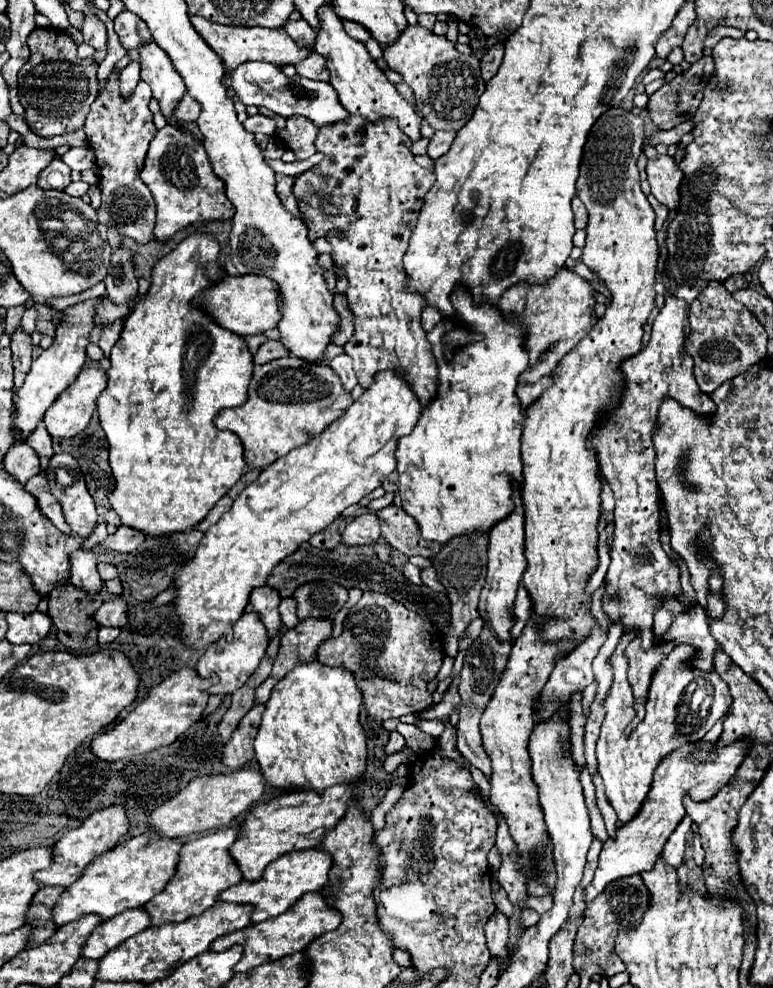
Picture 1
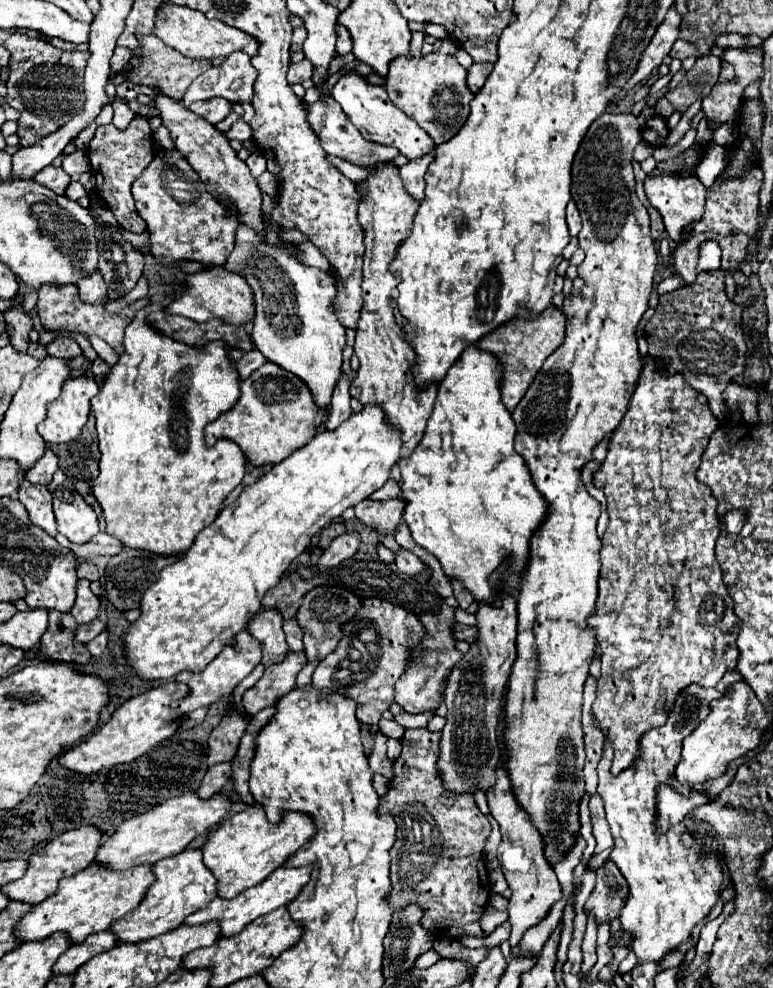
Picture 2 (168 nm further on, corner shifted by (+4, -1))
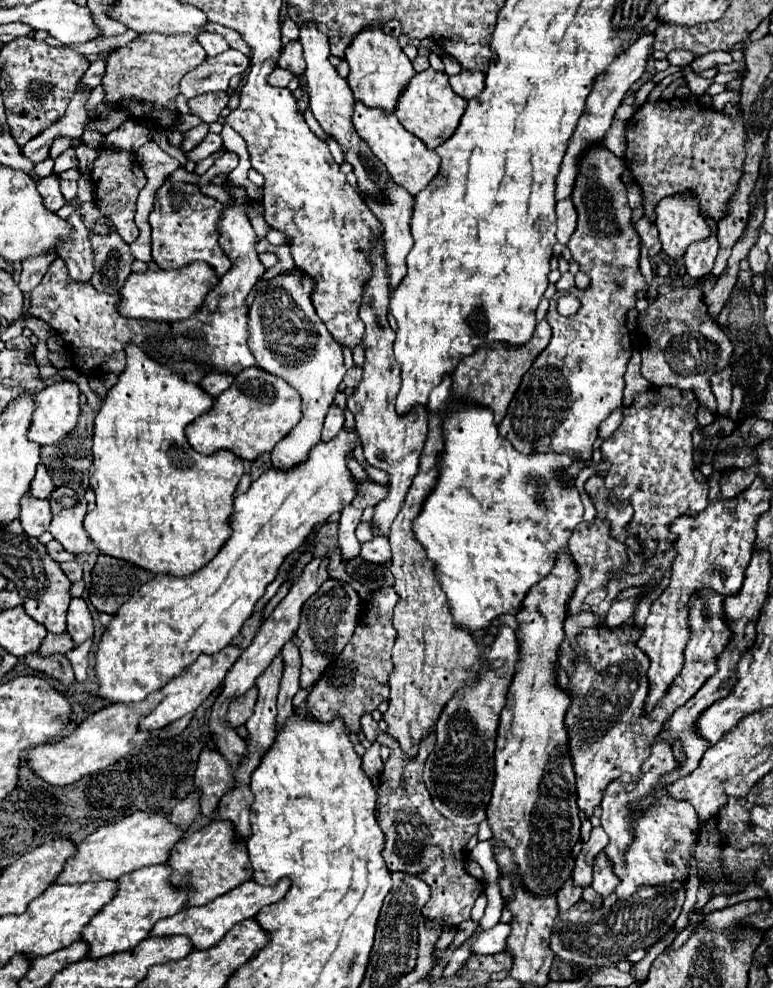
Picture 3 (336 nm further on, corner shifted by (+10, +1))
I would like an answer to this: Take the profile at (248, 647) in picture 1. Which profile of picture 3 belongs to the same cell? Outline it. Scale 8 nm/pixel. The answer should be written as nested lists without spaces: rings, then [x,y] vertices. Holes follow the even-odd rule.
[[[226,646],[222,652],[216,652],[216,654],[206,654],[206,656],[198,656],[198,660],[192,664],[190,670],[186,670],[182,676],[176,676],[174,680],[170,680],[164,688],[162,688],[162,694],[164,694],[164,700],[146,716],[142,718],[142,726],[146,730],[160,730],[172,722],[176,722],[178,718],[182,718],[184,714],[188,712],[194,712],[224,680],[226,672],[230,670],[230,666],[238,660],[238,656],[242,654],[242,648],[238,646]]]

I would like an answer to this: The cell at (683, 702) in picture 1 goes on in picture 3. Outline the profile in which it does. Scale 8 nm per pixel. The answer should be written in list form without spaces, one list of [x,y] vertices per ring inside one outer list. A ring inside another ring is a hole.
[[[662,734],[656,736],[652,742],[652,754],[642,764],[642,776],[634,778],[630,774],[624,774],[622,778],[616,778],[610,782],[604,790],[602,798],[602,828],[606,830],[610,844],[604,848],[606,856],[614,864],[614,874],[620,878],[620,884],[616,886],[616,896],[620,900],[634,896],[644,886],[662,886],[670,882],[686,882],[690,876],[690,858],[692,850],[698,846],[698,816],[696,810],[688,800],[676,800],[668,796],[670,784],[664,782],[664,776],[674,772],[678,768],[672,746],[662,738]],[[628,782],[634,784],[634,790],[626,790]],[[644,798],[652,798],[652,804],[646,810],[634,810],[630,808],[634,802],[640,802]]]

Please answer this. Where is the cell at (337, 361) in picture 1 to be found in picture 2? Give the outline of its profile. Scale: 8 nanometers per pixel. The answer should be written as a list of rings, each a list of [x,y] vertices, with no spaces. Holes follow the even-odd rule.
[[[342,374],[336,390],[334,390],[334,396],[332,396],[332,404],[330,404],[330,412],[328,412],[328,418],[324,422],[324,428],[326,430],[336,430],[344,420],[350,418],[352,414],[352,408],[350,408],[350,382],[348,382],[348,376]]]

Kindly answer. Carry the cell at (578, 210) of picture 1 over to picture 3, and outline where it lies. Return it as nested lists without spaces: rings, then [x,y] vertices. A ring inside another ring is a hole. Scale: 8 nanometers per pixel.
[[[570,198],[566,200],[560,200],[556,204],[556,214],[558,214],[558,232],[556,232],[556,238],[560,244],[566,244],[576,228],[576,208],[572,204]]]

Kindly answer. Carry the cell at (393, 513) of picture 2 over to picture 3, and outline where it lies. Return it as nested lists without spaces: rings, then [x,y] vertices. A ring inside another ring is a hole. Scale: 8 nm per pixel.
[[[360,482],[360,492],[358,496],[352,500],[352,506],[362,510],[366,506],[376,506],[380,500],[384,500],[388,496],[388,488],[376,482]]]

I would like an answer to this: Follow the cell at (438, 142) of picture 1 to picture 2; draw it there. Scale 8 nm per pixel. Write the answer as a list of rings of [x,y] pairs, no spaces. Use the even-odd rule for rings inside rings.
[[[428,154],[428,156],[412,160],[412,162],[408,162],[406,166],[400,168],[400,178],[404,182],[404,188],[418,202],[424,202],[424,174],[426,174],[432,158],[434,158],[434,154]]]

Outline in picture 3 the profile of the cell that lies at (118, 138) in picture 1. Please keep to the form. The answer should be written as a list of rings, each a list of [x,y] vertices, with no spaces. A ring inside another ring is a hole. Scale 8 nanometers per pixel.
[[[100,150],[94,162],[94,170],[90,172],[94,184],[96,184],[96,206],[100,212],[112,220],[118,234],[124,238],[124,242],[132,244],[138,238],[138,226],[134,224],[134,212],[136,212],[136,198],[138,192],[146,186],[146,176],[132,152],[122,150]]]

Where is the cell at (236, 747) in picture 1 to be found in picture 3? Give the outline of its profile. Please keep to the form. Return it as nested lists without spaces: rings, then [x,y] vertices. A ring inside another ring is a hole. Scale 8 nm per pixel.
[[[192,790],[190,794],[186,794],[186,798],[182,798],[182,802],[178,802],[170,814],[170,818],[174,820],[174,824],[182,824],[182,828],[188,828],[190,822],[196,818],[196,814],[200,812],[200,790]]]

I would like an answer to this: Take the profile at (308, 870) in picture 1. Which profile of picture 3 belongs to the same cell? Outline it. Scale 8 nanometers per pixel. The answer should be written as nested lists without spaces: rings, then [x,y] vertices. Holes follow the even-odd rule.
[[[284,878],[284,880],[278,880],[278,884],[274,886],[262,886],[262,884],[256,884],[254,880],[250,882],[244,882],[240,884],[238,888],[226,892],[224,896],[212,900],[210,904],[204,904],[204,906],[190,906],[190,908],[184,908],[182,912],[170,916],[170,918],[164,918],[160,922],[156,922],[154,930],[150,932],[150,936],[172,936],[172,934],[184,934],[192,940],[194,948],[196,950],[204,950],[204,948],[212,948],[214,944],[218,944],[218,940],[222,940],[222,936],[238,922],[246,920],[246,918],[254,918],[264,906],[270,906],[278,900],[282,900],[286,896],[286,892],[290,890],[290,880]]]

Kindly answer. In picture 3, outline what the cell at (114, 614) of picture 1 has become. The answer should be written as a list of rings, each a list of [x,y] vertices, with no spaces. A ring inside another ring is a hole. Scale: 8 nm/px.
[[[68,632],[64,634],[48,634],[40,646],[40,652],[42,654],[66,654],[68,650],[72,650],[74,646],[74,640],[70,638]]]

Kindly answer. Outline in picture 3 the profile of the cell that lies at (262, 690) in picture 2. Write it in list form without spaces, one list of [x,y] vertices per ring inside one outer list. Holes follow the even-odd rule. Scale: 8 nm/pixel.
[[[256,686],[250,688],[246,694],[238,696],[232,704],[230,704],[230,710],[228,710],[228,722],[232,728],[240,726],[240,724],[246,724],[246,720],[252,716],[252,708],[254,708],[254,698],[256,698],[258,690]]]

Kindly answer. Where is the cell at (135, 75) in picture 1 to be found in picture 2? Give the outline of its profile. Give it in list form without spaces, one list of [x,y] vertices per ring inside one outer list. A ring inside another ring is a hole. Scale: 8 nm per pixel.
[[[120,98],[118,102],[114,102],[112,106],[114,106],[114,120],[112,120],[112,124],[116,124],[116,128],[128,126],[128,122],[134,118],[134,112],[126,106],[124,98]]]

